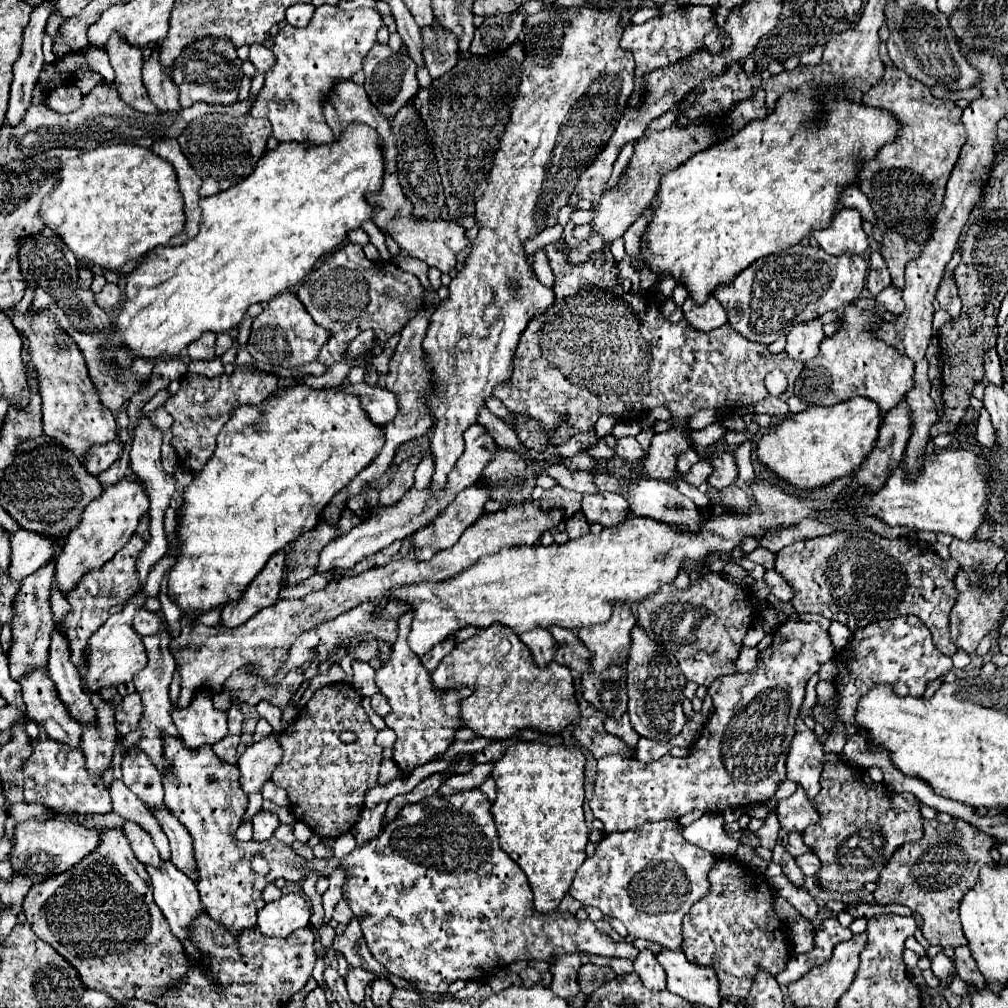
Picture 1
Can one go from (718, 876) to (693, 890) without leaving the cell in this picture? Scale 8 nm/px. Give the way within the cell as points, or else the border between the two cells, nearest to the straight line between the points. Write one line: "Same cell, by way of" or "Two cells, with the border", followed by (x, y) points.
Two cells, with the border (690, 910), (694, 903), (697, 903), (704, 895), (707, 895), (707, 892), (710, 892), (710, 882), (707, 882), (708, 871), (716, 864), (719, 858)

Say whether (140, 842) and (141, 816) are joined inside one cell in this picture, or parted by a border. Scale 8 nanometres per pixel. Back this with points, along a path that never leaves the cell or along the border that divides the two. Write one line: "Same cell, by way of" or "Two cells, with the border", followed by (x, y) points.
Two cells, with the border (125, 822), (134, 822), (135, 826), (142, 827), (150, 835), (151, 842), (154, 842), (155, 850), (158, 850), (163, 862)

